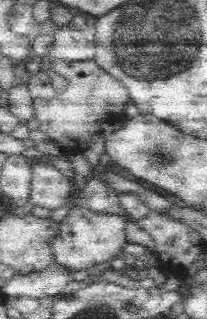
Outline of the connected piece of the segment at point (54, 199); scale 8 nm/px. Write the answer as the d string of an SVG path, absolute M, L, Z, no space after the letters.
M33 158L31 162L30 197L31 206L56 209L68 199L72 179L64 176L50 163Z

